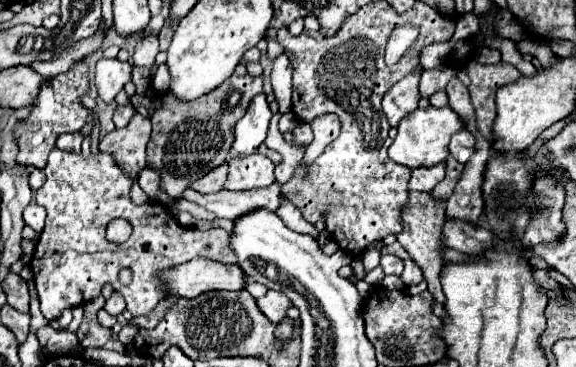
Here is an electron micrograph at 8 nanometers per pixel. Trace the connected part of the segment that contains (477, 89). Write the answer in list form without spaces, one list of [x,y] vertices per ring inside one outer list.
[[[470,62],[466,70],[472,80],[472,104],[476,108],[478,130],[486,140],[492,140],[492,120],[496,116],[496,104],[494,104],[496,90],[504,84],[516,82],[522,74],[506,62],[490,66]]]

